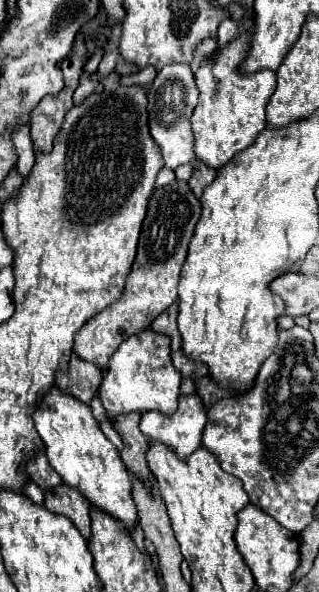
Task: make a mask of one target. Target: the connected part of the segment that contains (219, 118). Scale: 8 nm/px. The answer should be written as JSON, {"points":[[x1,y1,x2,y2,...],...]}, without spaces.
{"points":[[251,19,241,23,241,35,231,41,213,63,205,63,197,69,195,81,199,89,199,105,193,111,191,125,195,137,195,155,211,169,221,169,237,153,247,149,257,135,267,127,265,107,275,91,275,73,259,71,251,75,237,75,237,65,245,57,247,41,251,35]]}

